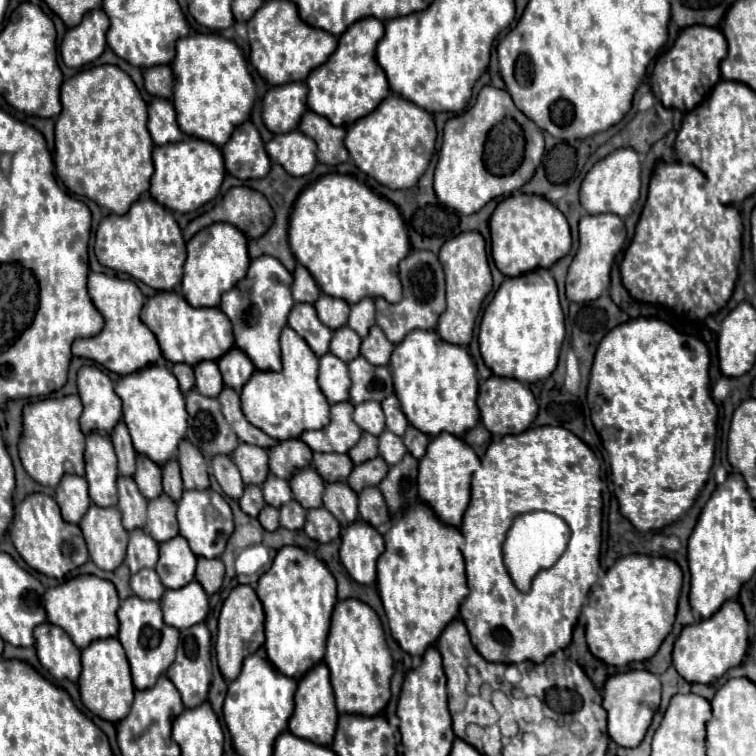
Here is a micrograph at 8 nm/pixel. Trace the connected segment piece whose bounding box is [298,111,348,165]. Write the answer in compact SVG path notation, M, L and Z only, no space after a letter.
M306 111L300 121L300 131L316 141L316 159L324 165L340 165L348 161L348 151L344 147L344 127L334 127L328 119Z

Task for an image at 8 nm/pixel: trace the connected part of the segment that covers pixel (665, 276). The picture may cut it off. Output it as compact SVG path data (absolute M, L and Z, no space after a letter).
M658 163L636 235L622 259L622 285L630 297L664 305L692 321L706 319L732 297L740 257L742 219L738 209L722 205L716 187L694 165Z

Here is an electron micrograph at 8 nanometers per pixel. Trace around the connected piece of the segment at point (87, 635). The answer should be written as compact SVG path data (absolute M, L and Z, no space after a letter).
M94 575L74 577L74 579L70 579L58 587L52 587L44 593L44 607L46 607L48 621L52 625L58 625L64 631L68 631L72 643L76 643L78 649L88 647L88 643L92 643L96 639L116 637L118 605L120 605L120 601L118 601L116 587L110 581L104 581Z

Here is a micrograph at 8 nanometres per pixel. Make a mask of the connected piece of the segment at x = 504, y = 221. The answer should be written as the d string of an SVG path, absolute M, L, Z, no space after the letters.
M514 193L494 209L490 217L492 259L502 275L516 277L538 267L552 267L558 259L570 253L570 227L566 217L538 195Z

